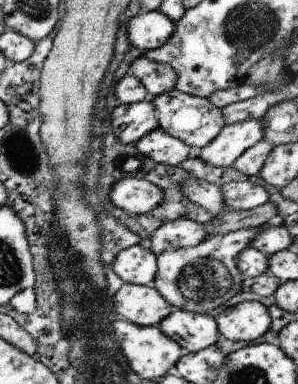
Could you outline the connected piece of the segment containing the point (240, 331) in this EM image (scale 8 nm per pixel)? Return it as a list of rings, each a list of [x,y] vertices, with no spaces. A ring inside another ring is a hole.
[[[245,301],[215,317],[220,335],[232,341],[256,341],[271,326],[268,308],[258,301]]]

